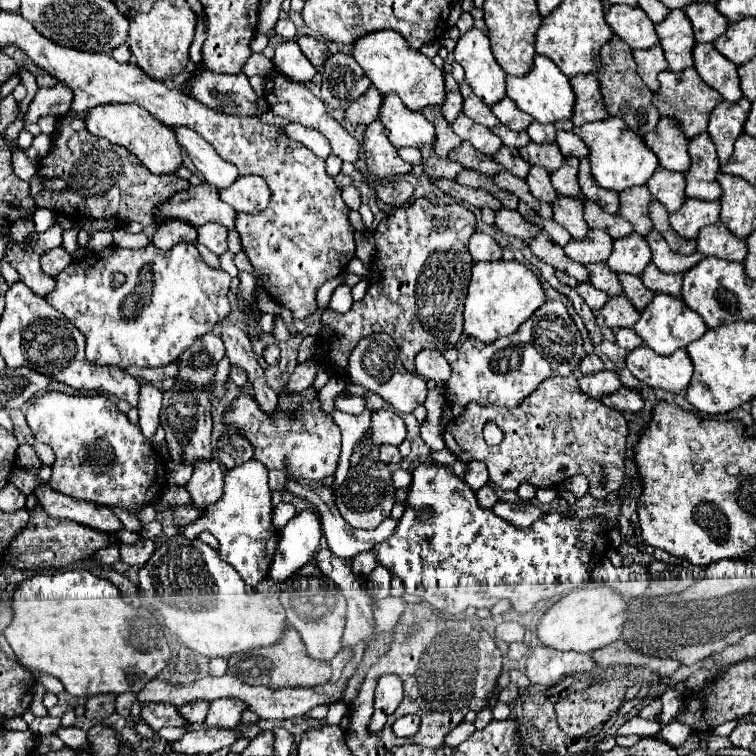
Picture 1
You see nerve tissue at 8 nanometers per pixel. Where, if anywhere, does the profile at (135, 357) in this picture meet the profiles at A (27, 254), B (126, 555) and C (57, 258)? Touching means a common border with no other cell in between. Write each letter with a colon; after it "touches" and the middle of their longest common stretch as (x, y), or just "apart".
A: touches (54, 288)
B: apart
C: touches (63, 269)

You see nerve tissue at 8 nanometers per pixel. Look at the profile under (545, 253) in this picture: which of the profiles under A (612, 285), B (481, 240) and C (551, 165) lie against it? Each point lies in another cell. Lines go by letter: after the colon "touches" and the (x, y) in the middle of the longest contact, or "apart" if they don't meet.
A: touches (587, 272)
B: apart
C: apart

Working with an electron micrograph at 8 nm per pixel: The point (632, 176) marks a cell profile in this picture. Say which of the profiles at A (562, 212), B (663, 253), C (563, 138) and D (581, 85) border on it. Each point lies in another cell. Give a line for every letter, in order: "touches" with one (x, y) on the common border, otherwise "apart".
A: apart
B: apart
C: touches (582, 140)
D: touches (591, 121)

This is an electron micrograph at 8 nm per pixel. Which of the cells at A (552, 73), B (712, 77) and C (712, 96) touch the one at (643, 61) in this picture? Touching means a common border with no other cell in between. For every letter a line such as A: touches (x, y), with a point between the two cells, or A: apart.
A: apart
B: apart
C: touches (658, 80)

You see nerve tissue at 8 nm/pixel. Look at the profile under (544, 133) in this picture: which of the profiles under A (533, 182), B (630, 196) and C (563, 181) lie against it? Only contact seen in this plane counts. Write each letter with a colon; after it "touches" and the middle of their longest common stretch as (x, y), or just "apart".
A: apart
B: apart
C: apart

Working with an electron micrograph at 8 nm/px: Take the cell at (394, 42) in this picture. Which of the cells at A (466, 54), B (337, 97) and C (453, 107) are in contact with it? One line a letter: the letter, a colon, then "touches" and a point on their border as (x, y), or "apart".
A: apart
B: touches (362, 69)
C: touches (444, 88)

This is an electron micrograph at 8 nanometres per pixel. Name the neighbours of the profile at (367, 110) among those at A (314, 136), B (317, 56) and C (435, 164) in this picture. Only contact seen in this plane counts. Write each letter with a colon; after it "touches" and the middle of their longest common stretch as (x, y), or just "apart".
A: apart
B: apart
C: apart

